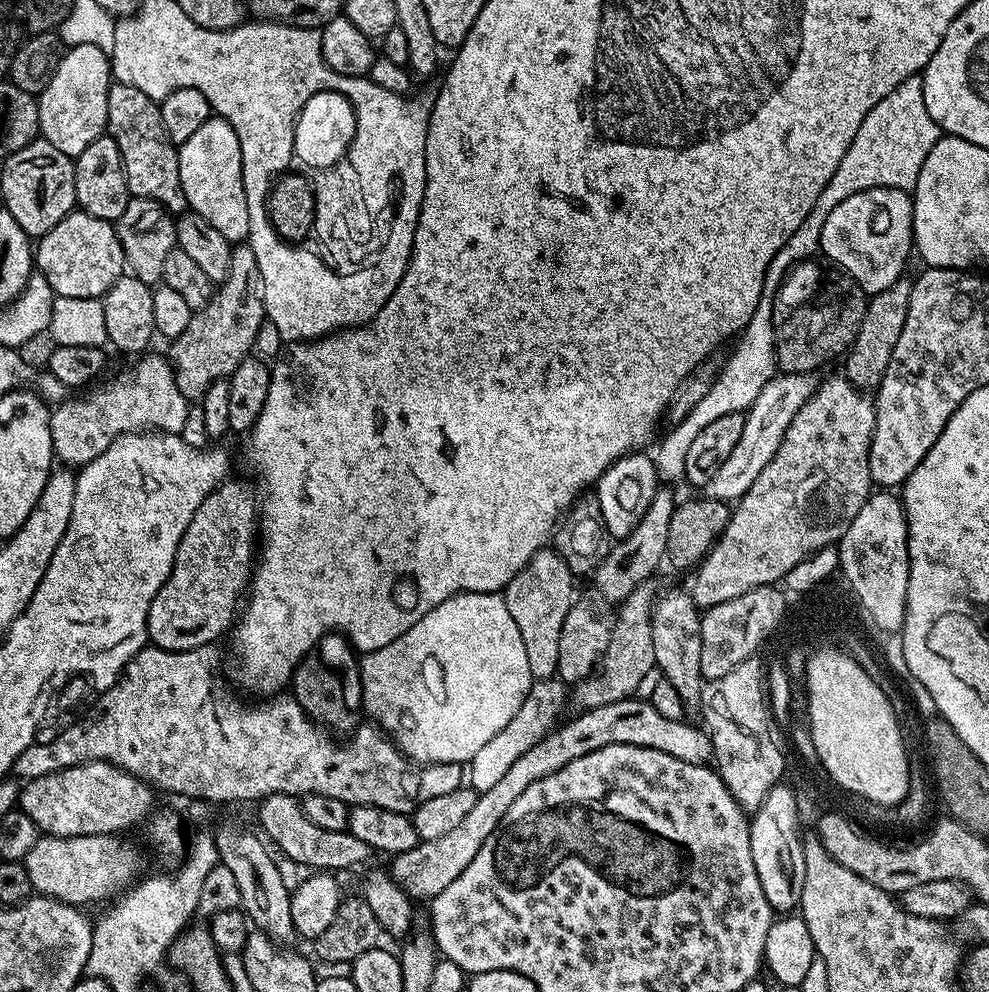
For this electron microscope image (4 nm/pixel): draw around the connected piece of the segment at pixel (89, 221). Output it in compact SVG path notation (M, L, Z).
M79 210L69 212L54 230L39 237L34 248L34 264L39 275L50 282L53 293L66 298L102 298L126 272L124 251L115 227Z

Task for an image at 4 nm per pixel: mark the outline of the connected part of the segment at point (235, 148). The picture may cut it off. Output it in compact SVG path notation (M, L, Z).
M209 117L202 126L198 126L193 137L179 145L177 156L185 203L210 222L229 243L243 243L249 234L249 206L246 203L241 142L228 120Z

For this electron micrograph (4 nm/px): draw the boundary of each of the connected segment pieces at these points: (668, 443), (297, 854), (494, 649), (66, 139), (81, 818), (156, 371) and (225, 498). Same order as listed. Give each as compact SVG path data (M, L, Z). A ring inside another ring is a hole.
M919 75L908 76L878 106L874 106L862 118L862 126L858 126L858 134L854 134L854 142L850 142L850 150L834 170L834 178L822 190L814 210L790 234L786 246L774 254L770 266L763 278L762 298L758 300L754 314L747 323L743 332L739 333L735 341L735 348L725 362L722 370L715 375L711 386L708 388L702 401L694 406L694 410L686 418L677 421L675 426L664 438L659 441L659 448L654 452L653 460L656 466L657 479L661 482L680 482L684 477L687 451L690 450L698 435L702 434L711 423L725 414L744 412L753 404L755 398L761 393L766 382L777 375L776 366L776 317L774 308L777 309L780 288L788 273L797 264L811 261L820 252L820 235L826 218L830 218L830 210L838 206L850 194L858 194L862 190L871 188L903 188L915 189L918 182L918 174L922 170L922 162L926 162L926 154L934 150L934 146L940 141L942 133L940 127L930 118L926 110L926 98L924 97L924 81Z
M286 794L270 795L259 803L258 818L264 830L263 835L275 846L280 848L283 857L294 861L308 870L327 870L339 873L339 868L352 868L372 856L374 849L366 846L354 834L347 830L322 830L322 826L314 826L310 818L306 818L299 799Z
M459 592L457 596L451 596L448 600L443 600L430 614L426 614L406 634L394 638L386 646L378 650L367 653L360 664L360 692L364 695L364 708L369 712L371 719L390 737L393 744L399 751L403 752L409 760L418 764L459 764L471 761L482 746L496 734L518 712L522 706L523 699L526 698L530 690L533 679L530 674L530 662L526 658L526 642L522 642L522 634L518 634L518 622L514 622L514 617L510 615L510 610L506 610L506 602L503 595L495 592Z
M71 46L61 55L58 70L50 78L50 86L40 93L38 118L40 136L62 150L62 154L76 157L94 142L94 138L105 135L108 127L108 95L114 77L109 53L98 50L98 46Z
M95 760L89 764L58 770L54 774L42 774L42 778L27 781L21 787L18 808L35 822L37 829L45 836L113 835L123 834L122 832L134 827L139 820L140 823L147 821L154 808L152 795L152 785L144 780L139 780L123 768L107 764L105 760Z
M144 354L133 368L128 368L125 372L120 372L109 384L104 384L101 388L93 390L89 396L80 396L77 400L71 398L57 403L51 409L50 434L52 435L52 450L55 459L64 466L83 466L89 464L114 438L124 436L128 432L142 432L145 430L155 430L158 432L180 433L182 426L186 426L186 414L190 407L190 401L178 390L176 375L171 363L160 356L148 356Z
M225 479L204 499L202 506L198 506L194 518L190 518L190 526L186 526L178 542L174 566L166 582L162 582L158 594L154 594L154 602L150 602L148 639L157 648L189 652L203 644L215 645L216 639L224 631L225 635L237 619L238 605L249 587L254 571L254 557L258 552L258 496L251 483L243 484L240 480L232 479Z

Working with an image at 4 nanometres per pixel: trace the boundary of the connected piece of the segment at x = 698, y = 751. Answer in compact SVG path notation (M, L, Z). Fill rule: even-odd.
M629 698L590 708L579 714L581 716L574 717L564 726L562 724L552 728L543 740L526 750L490 790L479 793L474 806L470 806L470 814L466 814L466 818L462 818L458 826L451 828L447 834L441 834L439 838L420 840L410 850L395 853L391 857L390 875L396 885L416 902L430 902L438 894L442 894L442 890L446 890L446 886L450 886L450 882L454 882L454 878L458 878L458 874L462 874L462 870L466 870L466 866L474 862L478 850L482 850L482 842L486 842L486 838L494 834L506 810L510 810L510 806L518 802L527 788L562 770L562 766L574 762L574 758L582 758L582 754L594 754L594 750L602 750L602 746L629 744L662 750L662 754L670 754L687 764L707 765L713 759L712 738L703 727L695 728L688 724L687 719L662 718L662 714L658 714L658 710L654 710L649 701Z

